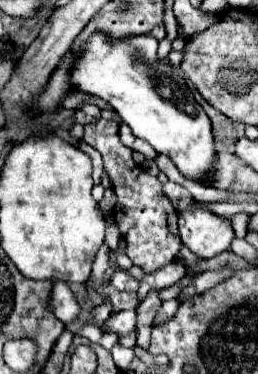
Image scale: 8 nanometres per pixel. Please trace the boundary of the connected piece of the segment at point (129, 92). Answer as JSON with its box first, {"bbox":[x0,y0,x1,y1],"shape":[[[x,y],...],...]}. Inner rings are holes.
{"bbox":[73,35,217,187],"shape":[[[93,35],[85,49],[73,65],[73,87],[111,103],[133,135],[145,139],[157,153],[167,155],[183,177],[213,187],[217,151],[211,121],[187,89],[183,73],[157,57],[157,41],[151,35],[139,35],[109,43],[105,35]]]}

